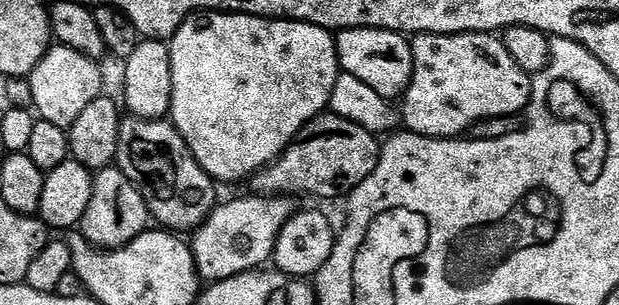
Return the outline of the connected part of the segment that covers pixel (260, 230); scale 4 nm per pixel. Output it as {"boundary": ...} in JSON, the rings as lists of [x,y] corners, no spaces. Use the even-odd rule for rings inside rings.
{"boundary":[[[252,195],[218,203],[201,227],[192,233],[193,258],[202,281],[216,282],[256,272],[272,261],[279,234],[293,217],[294,201],[284,196]]]}

